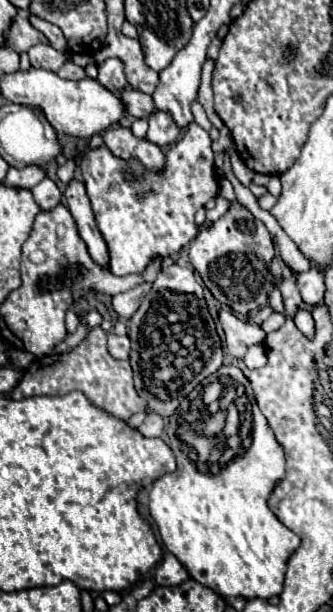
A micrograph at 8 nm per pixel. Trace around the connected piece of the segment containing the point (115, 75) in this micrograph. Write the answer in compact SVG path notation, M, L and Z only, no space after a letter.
M106 59L102 65L98 65L98 83L104 85L112 93L122 93L128 85L126 77L124 77L122 61Z

